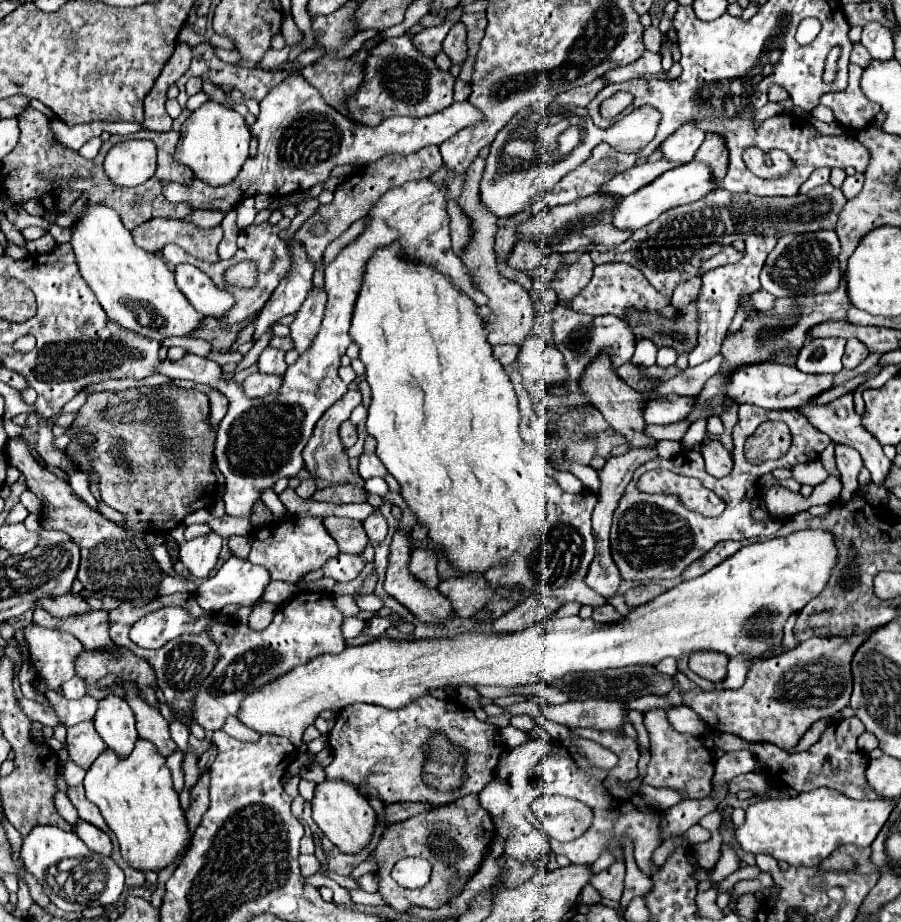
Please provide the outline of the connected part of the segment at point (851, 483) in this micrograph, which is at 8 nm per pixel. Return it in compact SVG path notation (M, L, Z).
M836 443L834 453L836 453L836 465L842 473L840 501L850 501L852 493L858 489L858 473L864 467L864 463L860 461L860 453L856 453L856 449L852 449L848 445Z

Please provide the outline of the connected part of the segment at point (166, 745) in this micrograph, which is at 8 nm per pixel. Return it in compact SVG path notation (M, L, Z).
M122 683L122 685L128 695L128 705L132 707L132 711L136 715L136 729L140 733L140 739L150 741L162 757L172 755L176 751L176 743L170 739L166 719L160 715L158 709L146 705L140 699L138 689L132 683Z

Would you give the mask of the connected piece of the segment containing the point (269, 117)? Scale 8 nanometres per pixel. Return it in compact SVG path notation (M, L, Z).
M292 75L272 87L272 91L260 101L260 117L252 125L252 135L258 135L258 155L248 159L244 169L238 173L238 179L232 185L220 189L206 187L202 181L194 181L192 187L180 183L166 183L162 195L170 203L190 203L194 209L212 209L228 211L244 197L254 197L256 193L266 193L272 197L286 197L292 193L308 191L310 187L324 183L332 169L338 165L368 165L378 161L388 153L416 153L426 145L440 145L458 131L476 125L484 115L472 103L462 101L452 107L434 113L430 117L412 119L412 117L390 117L384 119L376 129L356 125L354 121L340 115L332 109L322 95L300 75Z

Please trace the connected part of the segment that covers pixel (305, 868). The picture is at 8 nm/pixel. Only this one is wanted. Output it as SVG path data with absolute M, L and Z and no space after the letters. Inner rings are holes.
M300 853L298 863L300 863L300 871L302 871L302 875L304 875L304 877L314 875L314 873L318 873L318 871L320 871L320 865L318 865L318 861L316 861L316 857L314 857L314 855L302 855L302 853Z

